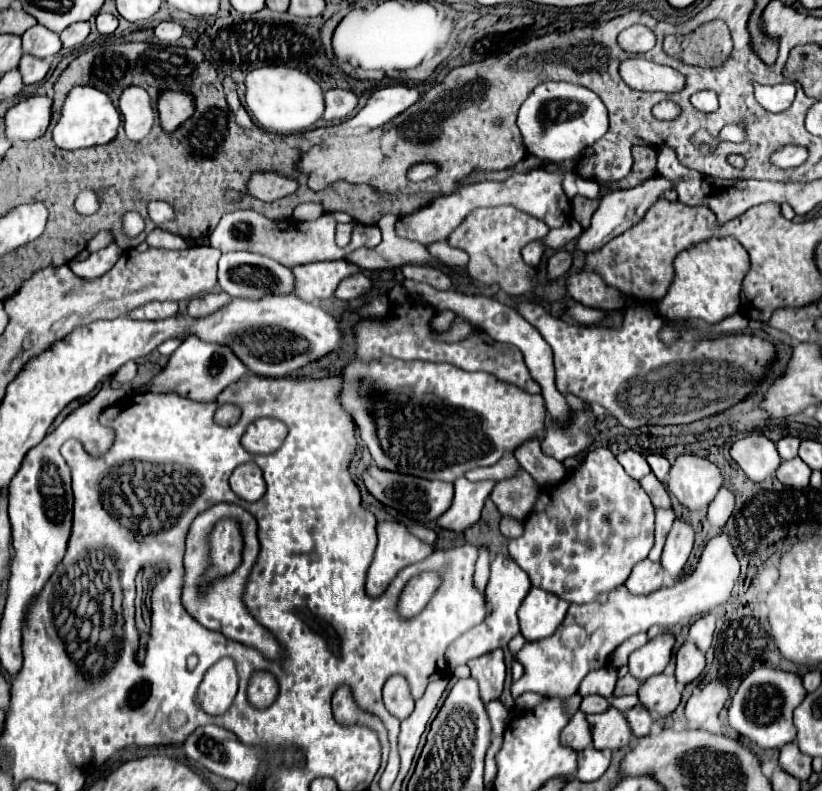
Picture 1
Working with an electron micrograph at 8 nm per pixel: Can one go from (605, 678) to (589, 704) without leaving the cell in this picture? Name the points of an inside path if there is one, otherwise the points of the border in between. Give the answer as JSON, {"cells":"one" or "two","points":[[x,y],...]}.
{"cells":"two","points":[[582,697],[597,694],[602,695],[607,699],[611,699]]}

